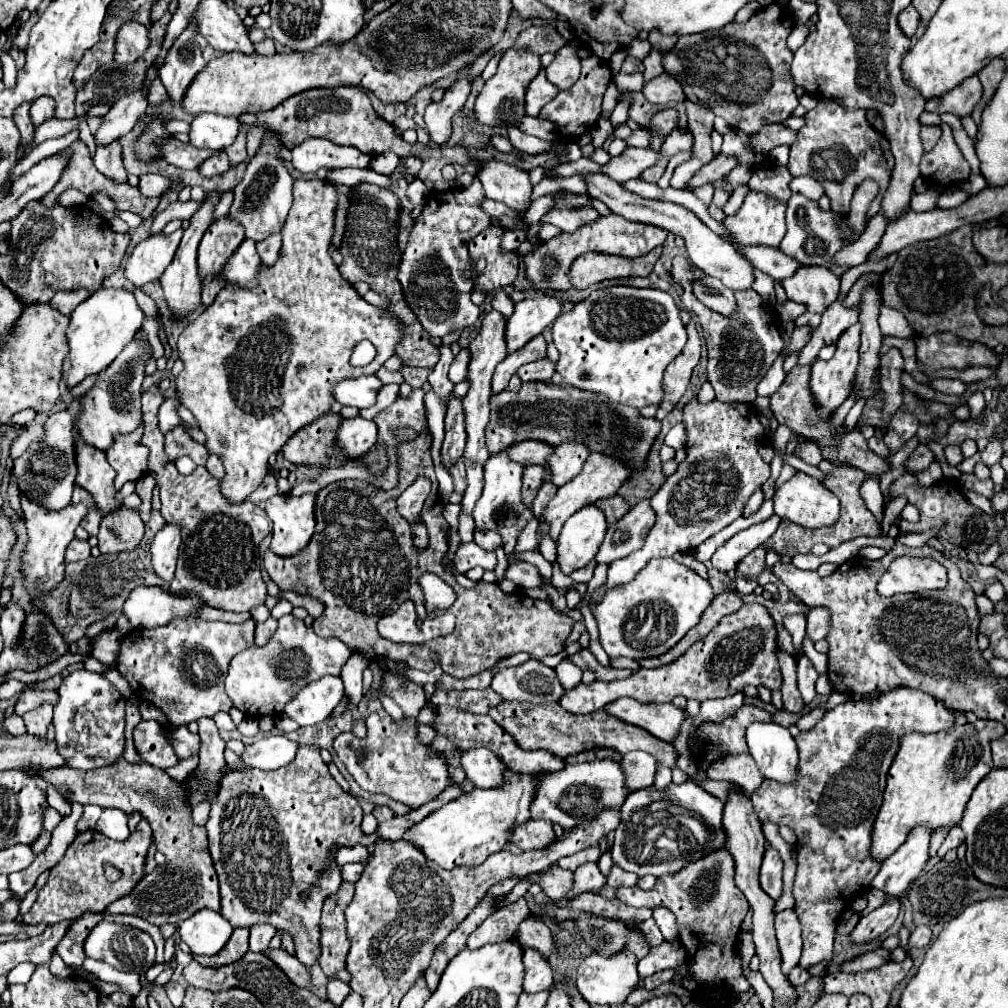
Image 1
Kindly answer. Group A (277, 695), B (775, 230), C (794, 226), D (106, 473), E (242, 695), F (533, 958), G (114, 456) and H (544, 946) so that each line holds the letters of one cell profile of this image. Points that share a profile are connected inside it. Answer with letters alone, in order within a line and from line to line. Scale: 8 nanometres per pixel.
A E
B
C
D
F
G
H

